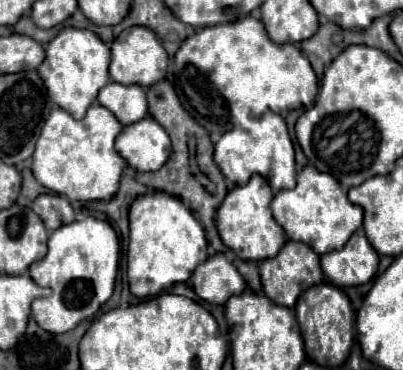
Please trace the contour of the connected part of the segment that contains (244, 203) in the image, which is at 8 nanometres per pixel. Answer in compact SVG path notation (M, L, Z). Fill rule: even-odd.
M256 175L246 185L234 187L222 201L218 215L216 215L216 227L218 227L222 243L230 247L236 253L236 257L250 259L250 261L262 261L268 257L276 257L276 253L286 243L284 229L280 229L280 225L274 221L272 211L270 211L272 197L274 195L272 195L268 181Z

